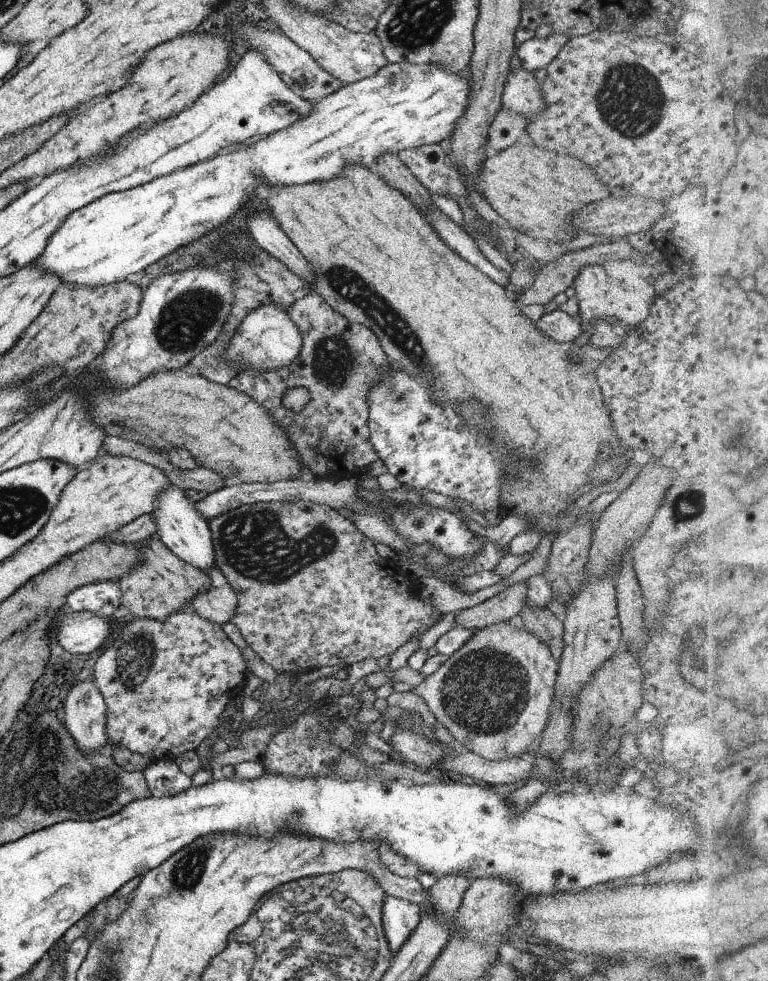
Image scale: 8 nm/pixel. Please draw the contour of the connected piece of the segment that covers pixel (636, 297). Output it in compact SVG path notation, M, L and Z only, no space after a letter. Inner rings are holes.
M629 259L607 260L598 265L581 268L572 282L575 291L573 298L581 323L595 317L617 318L621 326L627 330L636 327L649 314L650 304L655 297L652 282L647 265L634 263Z

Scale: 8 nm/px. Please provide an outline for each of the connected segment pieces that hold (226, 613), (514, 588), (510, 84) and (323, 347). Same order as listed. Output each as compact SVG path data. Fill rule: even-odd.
M216 566L207 572L207 576L210 587L204 593L195 595L189 602L191 613L215 624L227 623L235 614L234 590L226 583L225 577Z
M518 581L507 586L491 598L476 604L468 609L463 609L454 618L456 627L475 630L483 629L488 625L507 622L509 618L519 614L526 604L528 584Z
M523 67L507 71L500 94L500 108L521 115L527 121L524 130L526 135L529 120L546 109L546 102L540 95L540 82Z
M313 290L287 307L286 313L300 332L297 358L277 371L255 373L246 369L237 372L227 385L267 409L274 423L288 434L300 462L314 478L355 476L359 479L367 466L378 459L368 438L366 398L370 389L380 383L382 369L393 364L372 330L359 323L350 323ZM298 386L307 390L309 401L303 409L294 412L281 405L281 396L288 388Z

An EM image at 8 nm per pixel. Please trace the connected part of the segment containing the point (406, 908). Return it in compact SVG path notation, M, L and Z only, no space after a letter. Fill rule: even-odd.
M384 897L381 907L382 931L393 956L417 926L420 913L420 908L409 901Z

